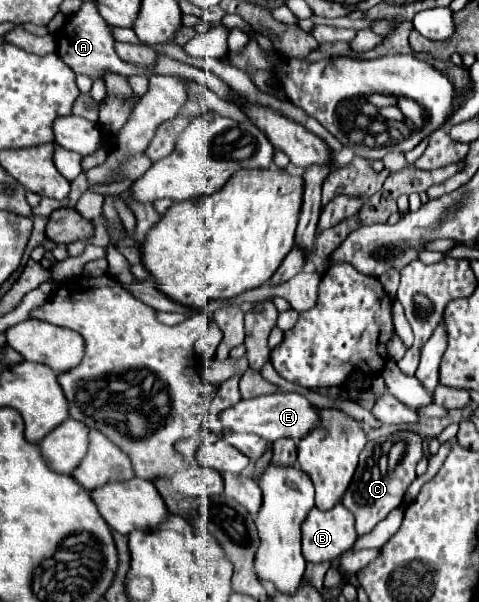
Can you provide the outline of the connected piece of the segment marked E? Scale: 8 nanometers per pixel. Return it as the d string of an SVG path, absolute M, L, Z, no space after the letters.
M276 392L266 396L256 396L248 400L240 400L238 404L222 410L218 414L222 426L234 434L246 432L246 434L258 434L264 440L278 440L278 438L294 438L300 440L310 432L310 428L318 426L318 414L314 412L314 406L308 402L306 396L298 392Z

